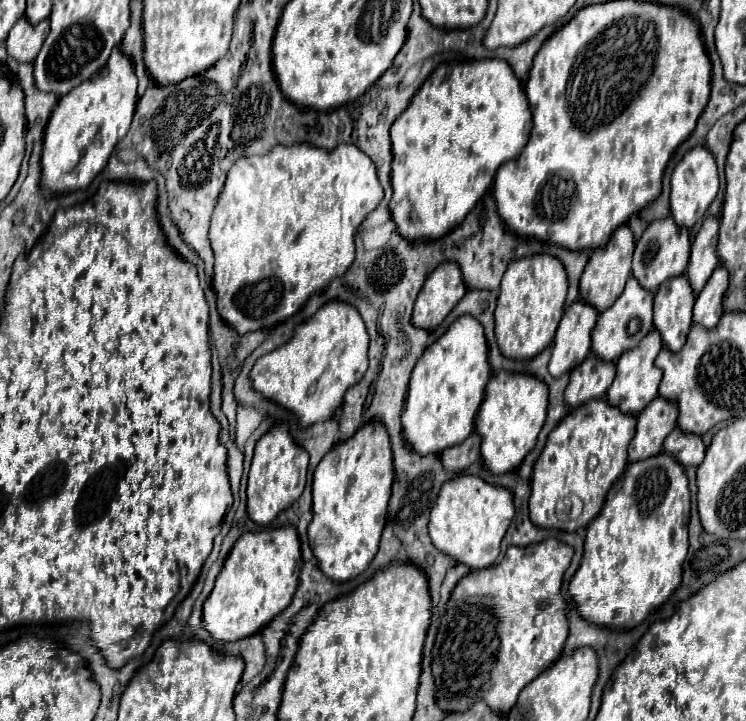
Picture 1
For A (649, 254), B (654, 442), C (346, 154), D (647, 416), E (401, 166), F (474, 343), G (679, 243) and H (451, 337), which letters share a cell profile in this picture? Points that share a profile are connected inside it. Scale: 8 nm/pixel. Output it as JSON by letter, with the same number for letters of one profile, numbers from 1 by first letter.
{"A":1,"B":2,"C":3,"D":2,"E":4,"F":5,"G":1,"H":5}

